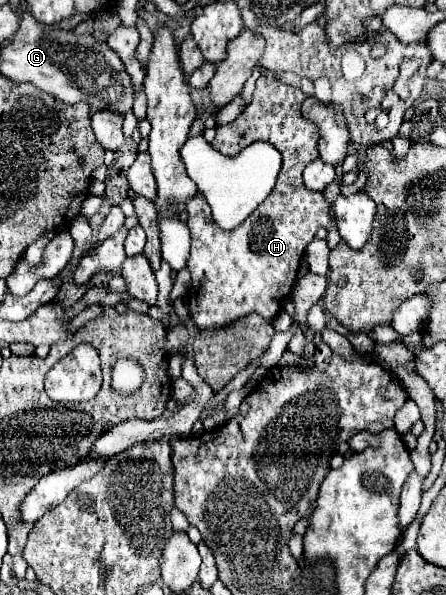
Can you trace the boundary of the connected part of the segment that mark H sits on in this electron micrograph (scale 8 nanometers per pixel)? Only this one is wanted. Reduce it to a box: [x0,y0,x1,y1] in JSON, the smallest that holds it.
[186,76,330,330]

